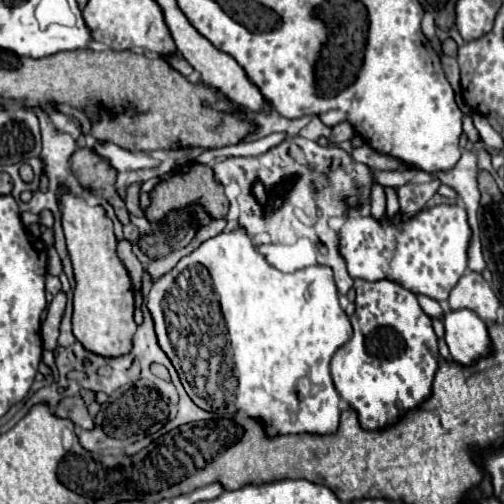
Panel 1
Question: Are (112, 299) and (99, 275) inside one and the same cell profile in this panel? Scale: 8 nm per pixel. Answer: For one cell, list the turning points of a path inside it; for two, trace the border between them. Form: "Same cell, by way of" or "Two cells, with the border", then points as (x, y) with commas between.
Same cell, by way of (106, 288)

